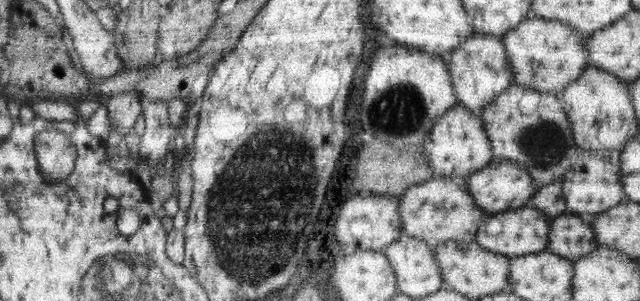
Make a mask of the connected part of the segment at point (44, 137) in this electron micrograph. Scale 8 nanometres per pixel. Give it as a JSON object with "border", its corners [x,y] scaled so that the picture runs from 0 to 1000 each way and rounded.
{"border":[[[59,432],[53,462],[55,525],[61,571],[72,601],[98,601],[116,575],[120,518],[108,449],[88,432]]]}

